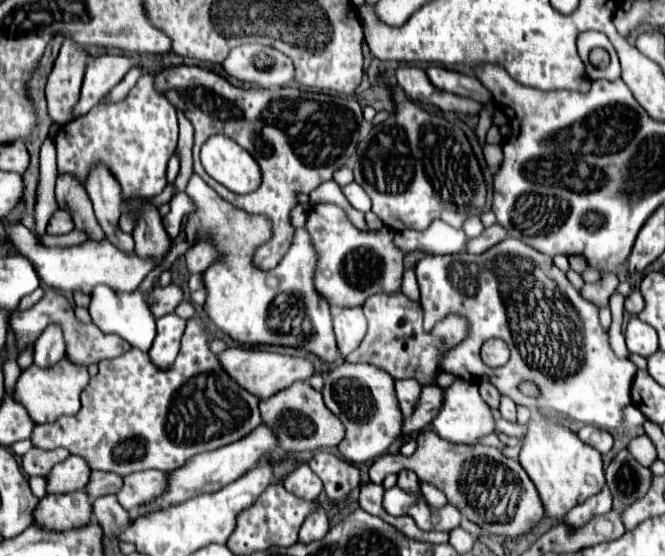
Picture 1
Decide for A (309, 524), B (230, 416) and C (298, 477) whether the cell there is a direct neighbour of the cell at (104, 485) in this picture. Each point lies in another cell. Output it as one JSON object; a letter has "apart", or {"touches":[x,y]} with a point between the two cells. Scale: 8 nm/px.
{"A":"apart","B":{"touches":[109,470]},"C":"apart"}

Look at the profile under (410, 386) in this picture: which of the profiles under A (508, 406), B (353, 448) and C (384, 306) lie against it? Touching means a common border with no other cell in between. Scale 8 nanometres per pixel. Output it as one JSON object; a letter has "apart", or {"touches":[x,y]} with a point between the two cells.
{"A":"apart","B":{"touches":[396,399]},"C":{"touches":[410,378]}}

